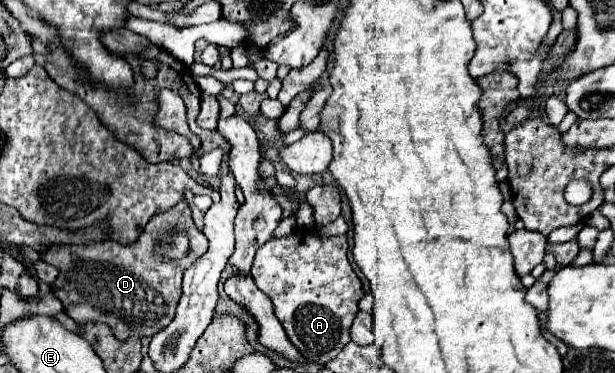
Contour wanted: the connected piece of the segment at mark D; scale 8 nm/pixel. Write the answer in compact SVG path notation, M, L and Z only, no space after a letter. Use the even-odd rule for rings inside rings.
M180 201L178 205L156 213L148 221L142 237L130 247L122 247L114 241L88 241L84 245L48 245L46 249L40 251L40 259L48 261L50 265L54 265L60 271L56 281L50 287L52 287L54 297L58 297L62 301L64 311L76 323L88 323L88 321L104 323L112 329L112 333L118 341L126 341L134 335L136 337L152 337L174 319L176 305L182 295L184 269L190 267L198 257L202 257L206 253L206 249L208 249L206 235L196 227L190 205L186 201ZM176 233L186 233L186 237L190 241L188 253L182 259L168 259L168 257L156 253L158 247L166 245L166 235L176 235Z

